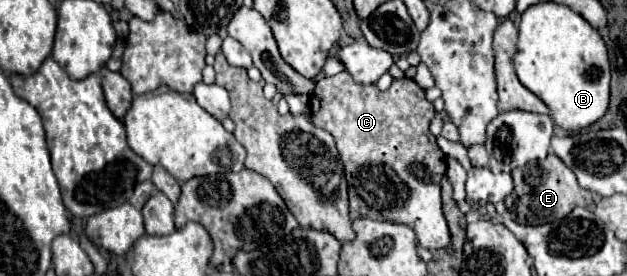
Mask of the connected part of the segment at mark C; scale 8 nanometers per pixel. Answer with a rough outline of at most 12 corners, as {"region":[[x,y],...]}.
{"region":[[323,76],[335,138],[349,206],[449,246],[447,162],[413,78],[381,92]]}

